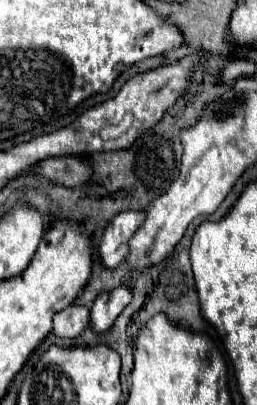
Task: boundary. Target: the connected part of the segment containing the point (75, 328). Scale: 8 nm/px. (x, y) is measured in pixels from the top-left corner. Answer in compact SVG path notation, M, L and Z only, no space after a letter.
M69 305L53 317L53 333L63 339L73 339L89 325L89 309L83 305Z

